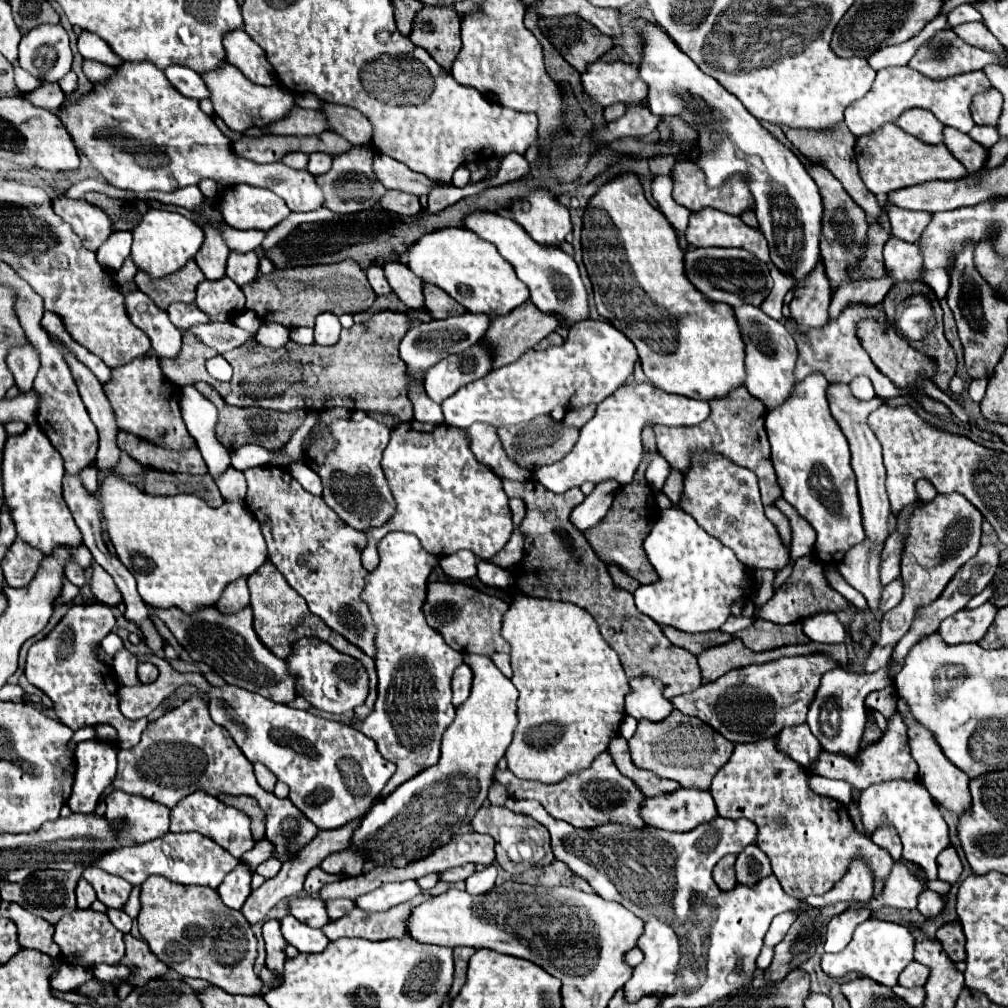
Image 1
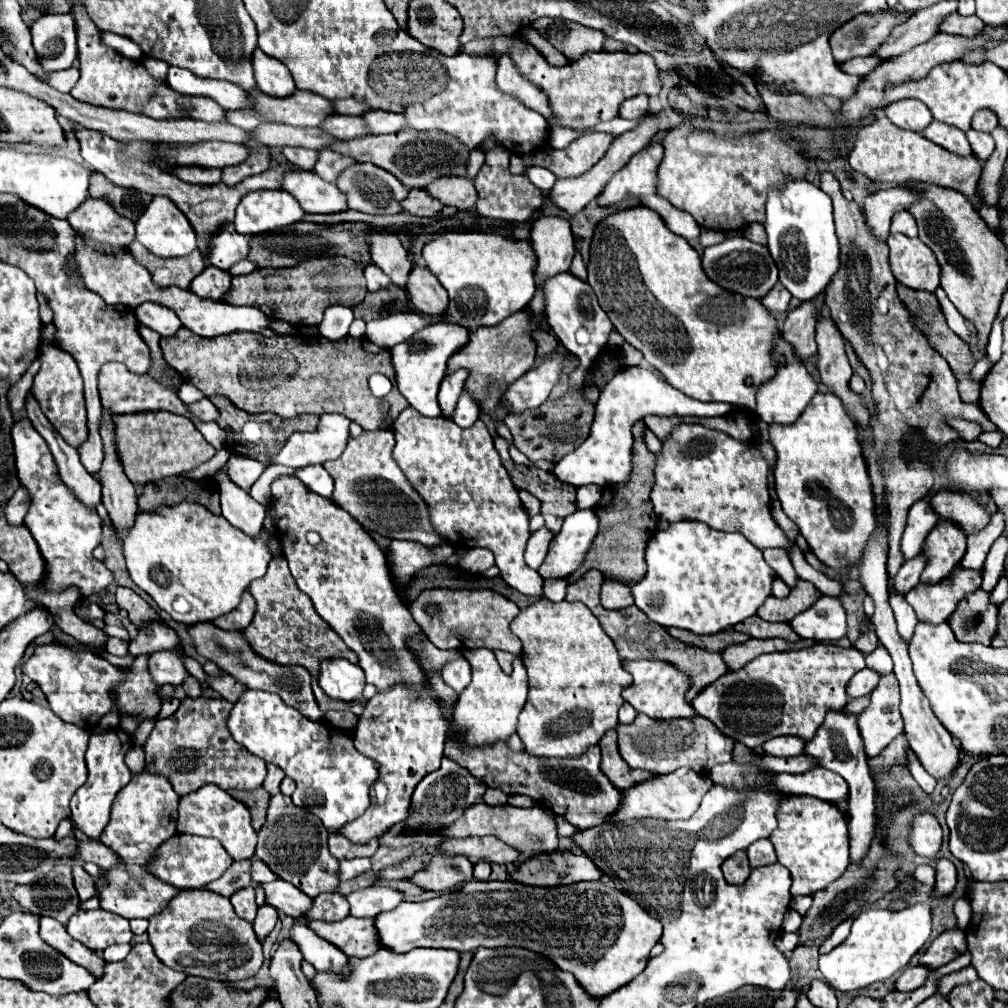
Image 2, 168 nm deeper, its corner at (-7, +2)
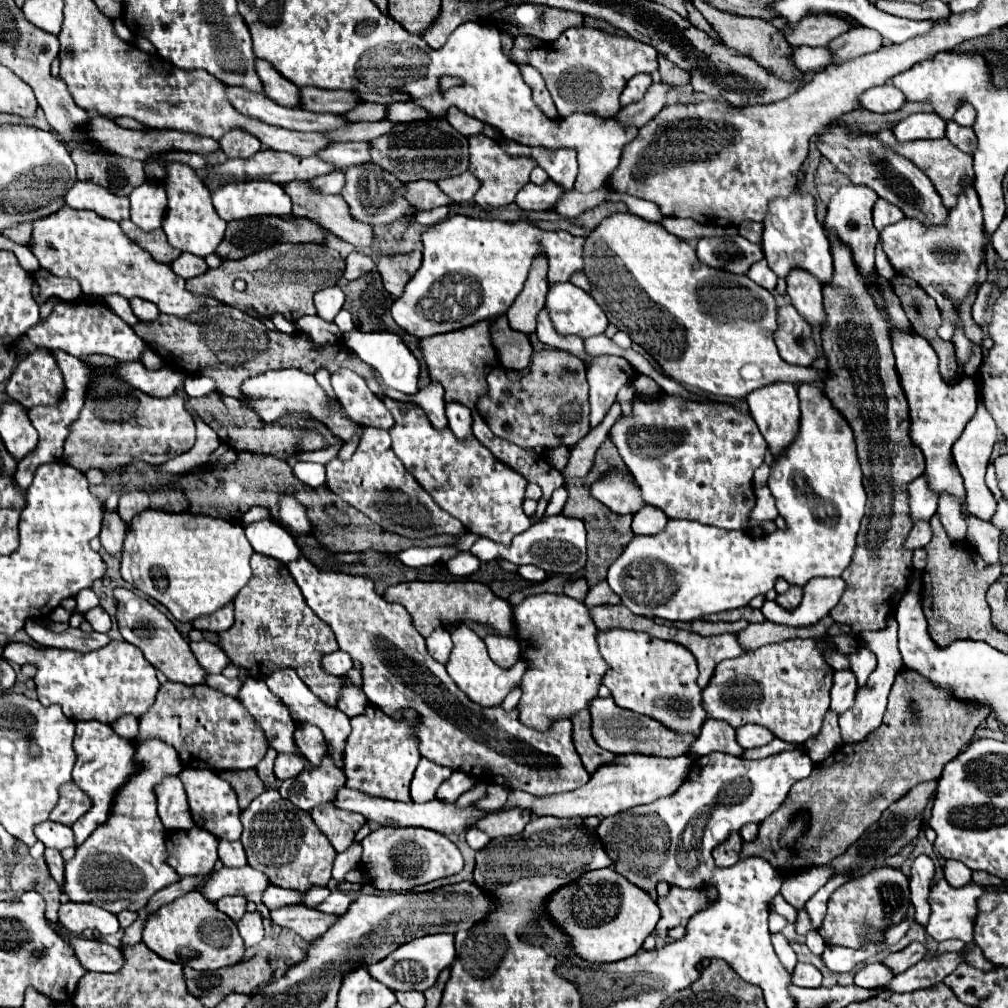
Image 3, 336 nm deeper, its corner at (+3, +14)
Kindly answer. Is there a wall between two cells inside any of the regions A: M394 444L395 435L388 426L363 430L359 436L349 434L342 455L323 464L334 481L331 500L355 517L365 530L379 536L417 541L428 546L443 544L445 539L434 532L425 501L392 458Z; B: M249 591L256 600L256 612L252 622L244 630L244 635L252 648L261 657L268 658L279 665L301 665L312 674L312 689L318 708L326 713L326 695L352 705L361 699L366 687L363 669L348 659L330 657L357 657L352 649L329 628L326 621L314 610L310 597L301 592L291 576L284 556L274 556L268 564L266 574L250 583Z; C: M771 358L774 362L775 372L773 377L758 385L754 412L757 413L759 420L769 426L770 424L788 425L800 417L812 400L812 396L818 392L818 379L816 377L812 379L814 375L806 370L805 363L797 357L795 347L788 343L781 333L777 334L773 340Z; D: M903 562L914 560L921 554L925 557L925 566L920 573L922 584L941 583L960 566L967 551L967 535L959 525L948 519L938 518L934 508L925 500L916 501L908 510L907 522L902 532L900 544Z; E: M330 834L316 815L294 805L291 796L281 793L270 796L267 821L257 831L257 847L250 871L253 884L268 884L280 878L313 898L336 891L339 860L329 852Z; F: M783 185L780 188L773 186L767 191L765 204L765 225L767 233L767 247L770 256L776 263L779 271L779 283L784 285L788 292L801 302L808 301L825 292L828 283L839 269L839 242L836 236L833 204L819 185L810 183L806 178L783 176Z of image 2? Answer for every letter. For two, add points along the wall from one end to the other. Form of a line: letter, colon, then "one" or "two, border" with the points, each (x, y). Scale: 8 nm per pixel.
A: one
B: two, border (330, 658), (322, 658), (318, 662), (316, 672), (316, 683), (326, 694)
C: one
D: two, border (939, 518), (925, 536), (921, 553)
E: two, border (255, 858), (259, 858), (277, 877)
F: one

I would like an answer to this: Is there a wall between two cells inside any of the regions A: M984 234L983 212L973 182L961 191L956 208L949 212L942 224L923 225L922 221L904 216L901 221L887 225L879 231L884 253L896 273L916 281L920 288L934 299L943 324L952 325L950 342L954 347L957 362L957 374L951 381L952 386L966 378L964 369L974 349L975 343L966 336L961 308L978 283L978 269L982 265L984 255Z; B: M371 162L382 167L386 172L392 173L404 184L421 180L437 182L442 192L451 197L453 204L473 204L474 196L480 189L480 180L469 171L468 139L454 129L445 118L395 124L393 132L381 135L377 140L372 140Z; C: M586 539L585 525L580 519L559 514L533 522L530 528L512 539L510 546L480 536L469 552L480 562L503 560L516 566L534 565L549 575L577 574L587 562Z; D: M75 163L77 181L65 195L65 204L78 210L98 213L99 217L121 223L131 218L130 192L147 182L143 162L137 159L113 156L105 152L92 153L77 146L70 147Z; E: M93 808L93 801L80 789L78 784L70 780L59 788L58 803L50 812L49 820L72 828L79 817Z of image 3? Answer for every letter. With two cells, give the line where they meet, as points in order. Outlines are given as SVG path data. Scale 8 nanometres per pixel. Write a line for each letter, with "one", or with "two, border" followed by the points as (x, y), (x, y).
A: one
B: two, border (468, 171), (466, 170), (437, 182)
C: one
D: two, border (77, 180), (90, 180), (118, 195), (128, 196)
E: one

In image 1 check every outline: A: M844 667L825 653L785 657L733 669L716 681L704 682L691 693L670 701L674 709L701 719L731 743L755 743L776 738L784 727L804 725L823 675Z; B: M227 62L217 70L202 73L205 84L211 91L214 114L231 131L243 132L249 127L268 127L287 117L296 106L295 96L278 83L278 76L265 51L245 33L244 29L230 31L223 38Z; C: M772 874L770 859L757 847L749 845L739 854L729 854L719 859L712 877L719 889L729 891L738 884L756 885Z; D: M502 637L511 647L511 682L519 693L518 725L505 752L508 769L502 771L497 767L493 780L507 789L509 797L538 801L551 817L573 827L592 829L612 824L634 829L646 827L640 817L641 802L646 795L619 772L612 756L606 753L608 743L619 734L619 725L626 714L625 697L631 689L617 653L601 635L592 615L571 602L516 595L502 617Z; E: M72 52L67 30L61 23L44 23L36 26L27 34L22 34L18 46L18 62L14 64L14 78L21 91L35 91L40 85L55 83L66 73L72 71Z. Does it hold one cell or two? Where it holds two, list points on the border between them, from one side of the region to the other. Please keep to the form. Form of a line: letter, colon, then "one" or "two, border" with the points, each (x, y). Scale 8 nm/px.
A: one
B: two, border (227, 62), (234, 65), (252, 82), (264, 85), (277, 83)
C: two, border (736, 854), (734, 867), (737, 884)
D: two, border (605, 752), (600, 753), (589, 766), (556, 782), (523, 779), (507, 769)
E: two, border (17, 62), (22, 68), (40, 78), (43, 82)

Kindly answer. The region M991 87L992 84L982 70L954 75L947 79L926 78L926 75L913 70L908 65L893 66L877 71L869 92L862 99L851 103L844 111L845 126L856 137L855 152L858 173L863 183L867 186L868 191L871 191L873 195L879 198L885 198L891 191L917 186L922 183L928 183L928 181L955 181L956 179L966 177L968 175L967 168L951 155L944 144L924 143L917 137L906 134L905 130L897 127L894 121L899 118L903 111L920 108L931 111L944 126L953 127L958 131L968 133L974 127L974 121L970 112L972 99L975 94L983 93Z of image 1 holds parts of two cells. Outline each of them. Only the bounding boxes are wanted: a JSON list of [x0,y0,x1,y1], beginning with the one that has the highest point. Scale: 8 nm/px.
[[845,65,992,138],[855,122,968,198]]

